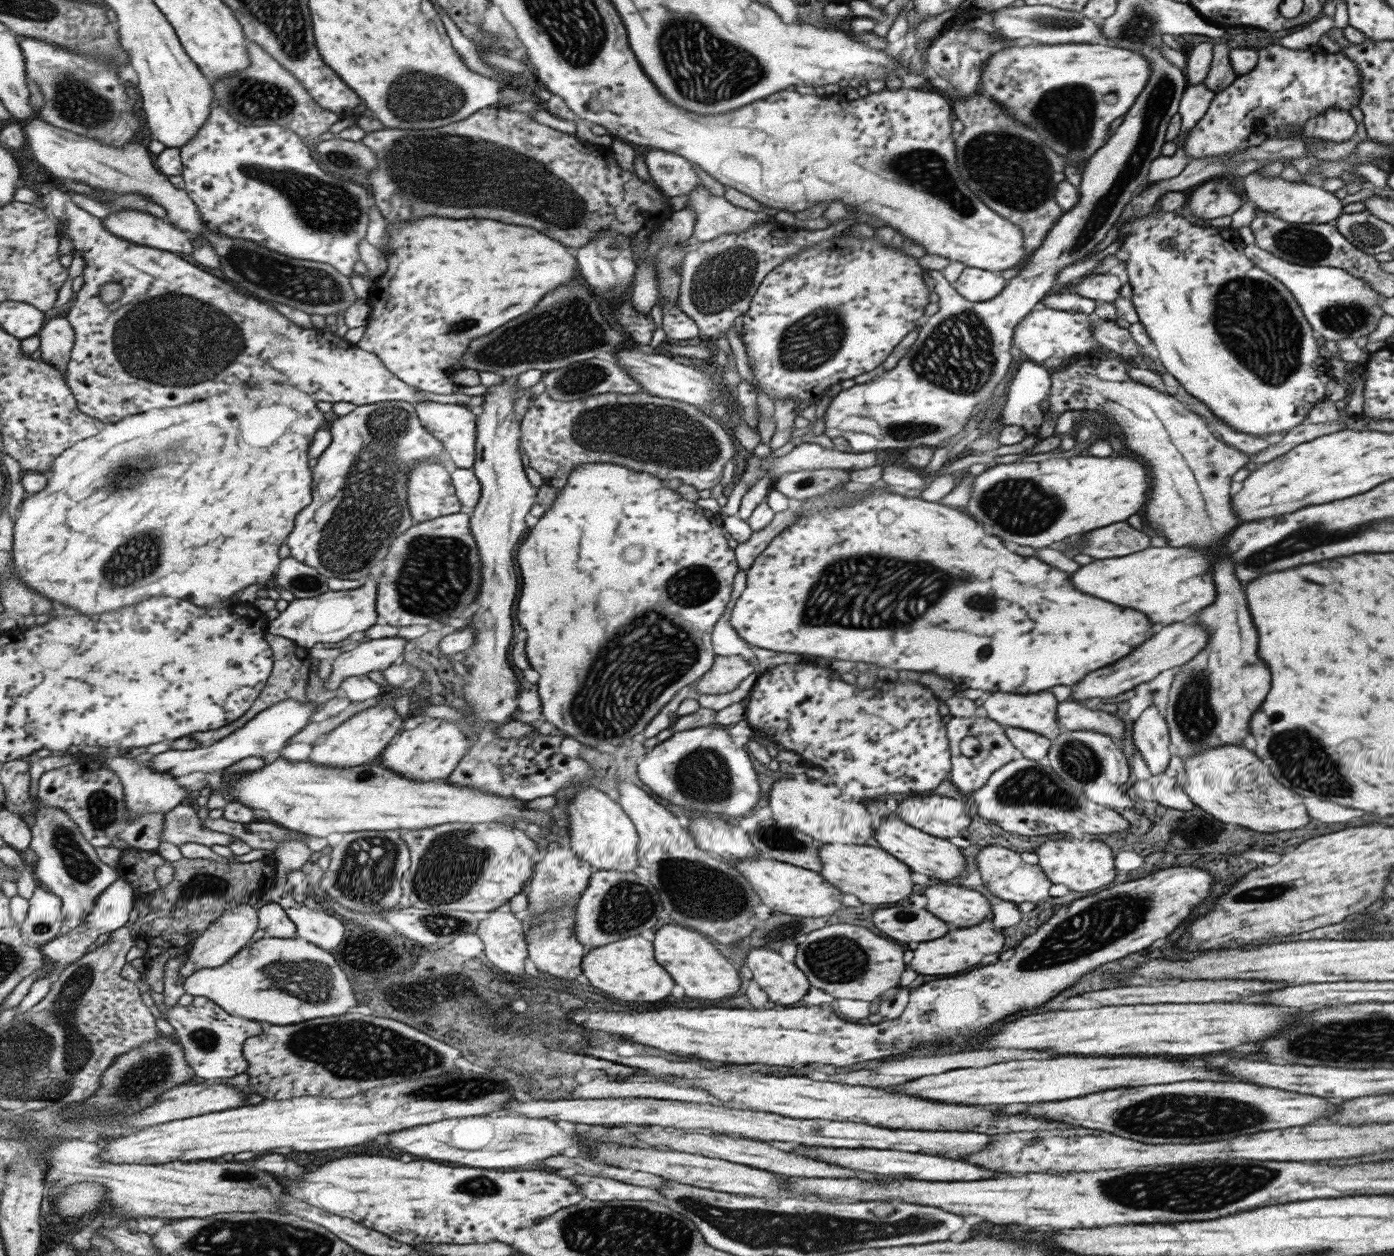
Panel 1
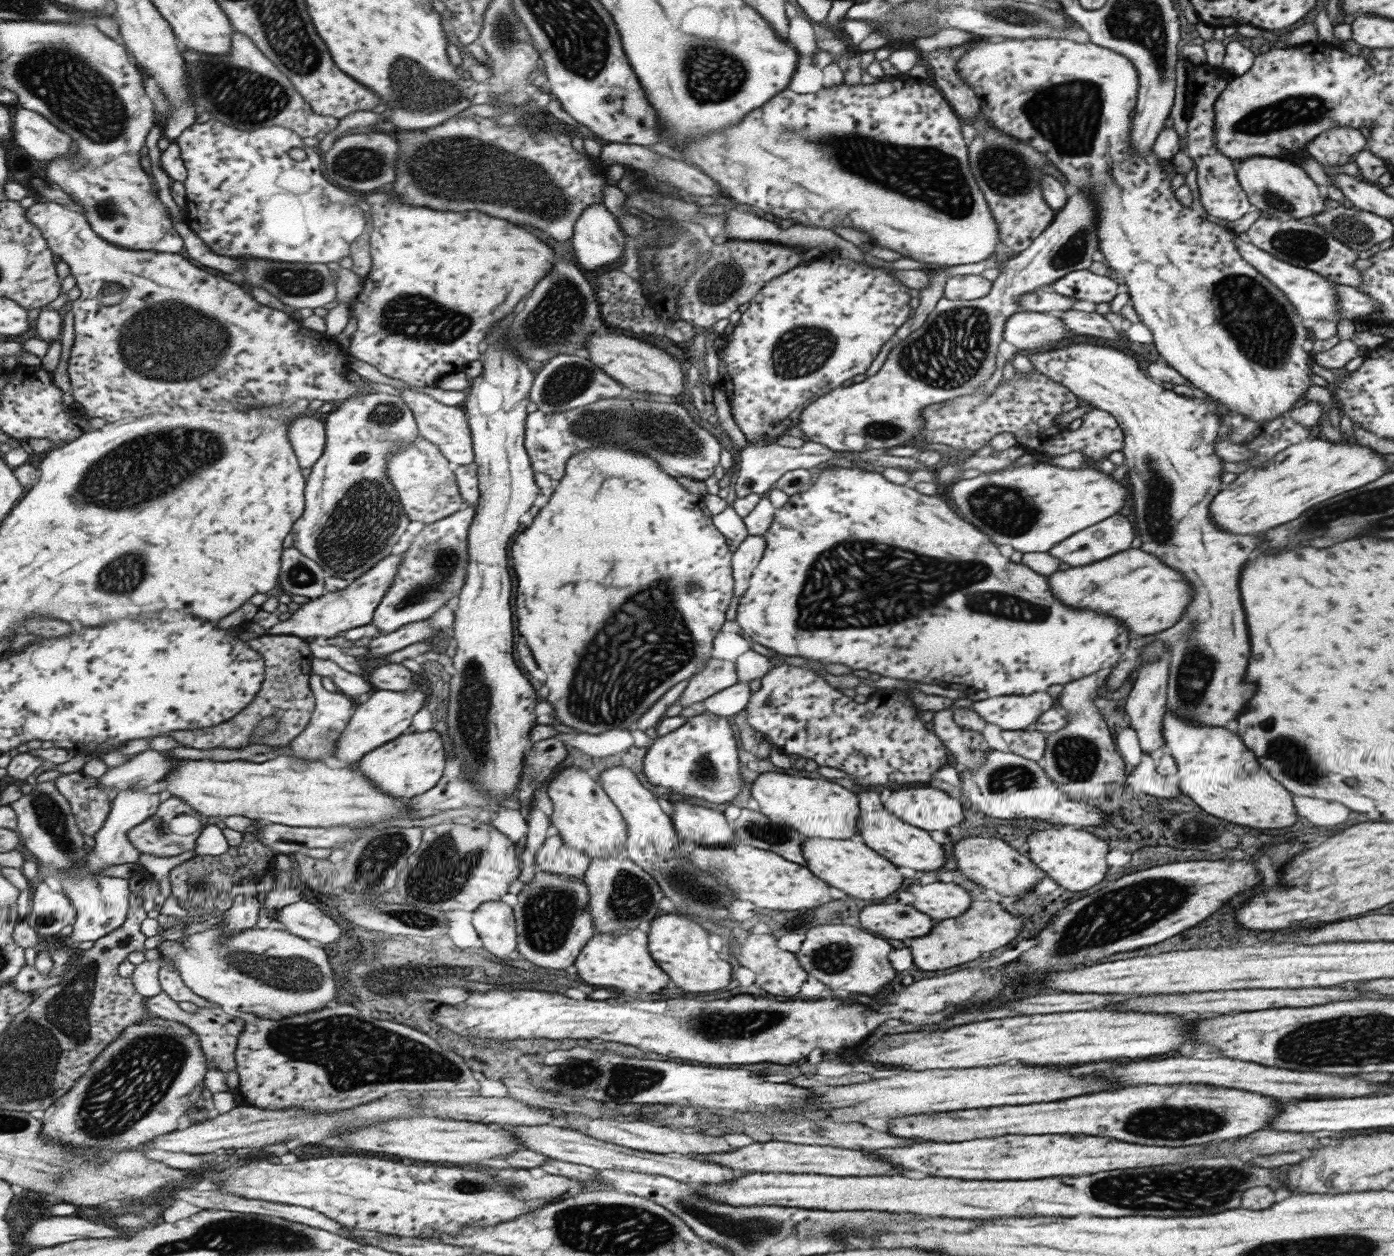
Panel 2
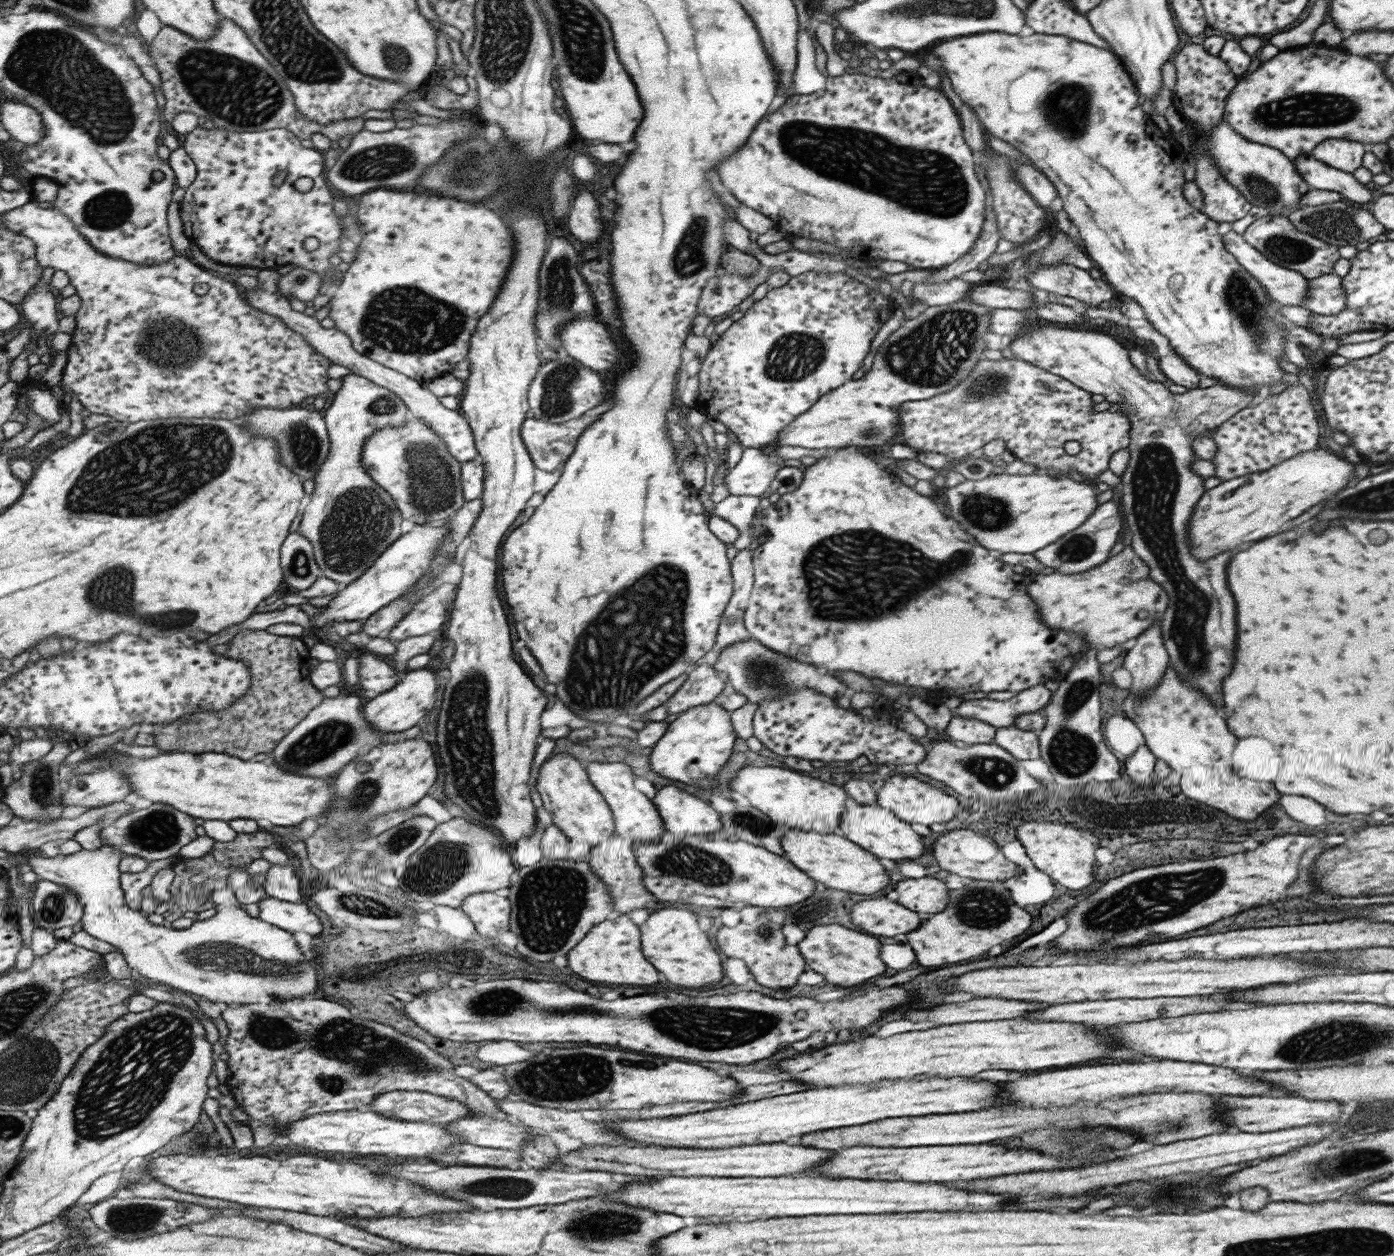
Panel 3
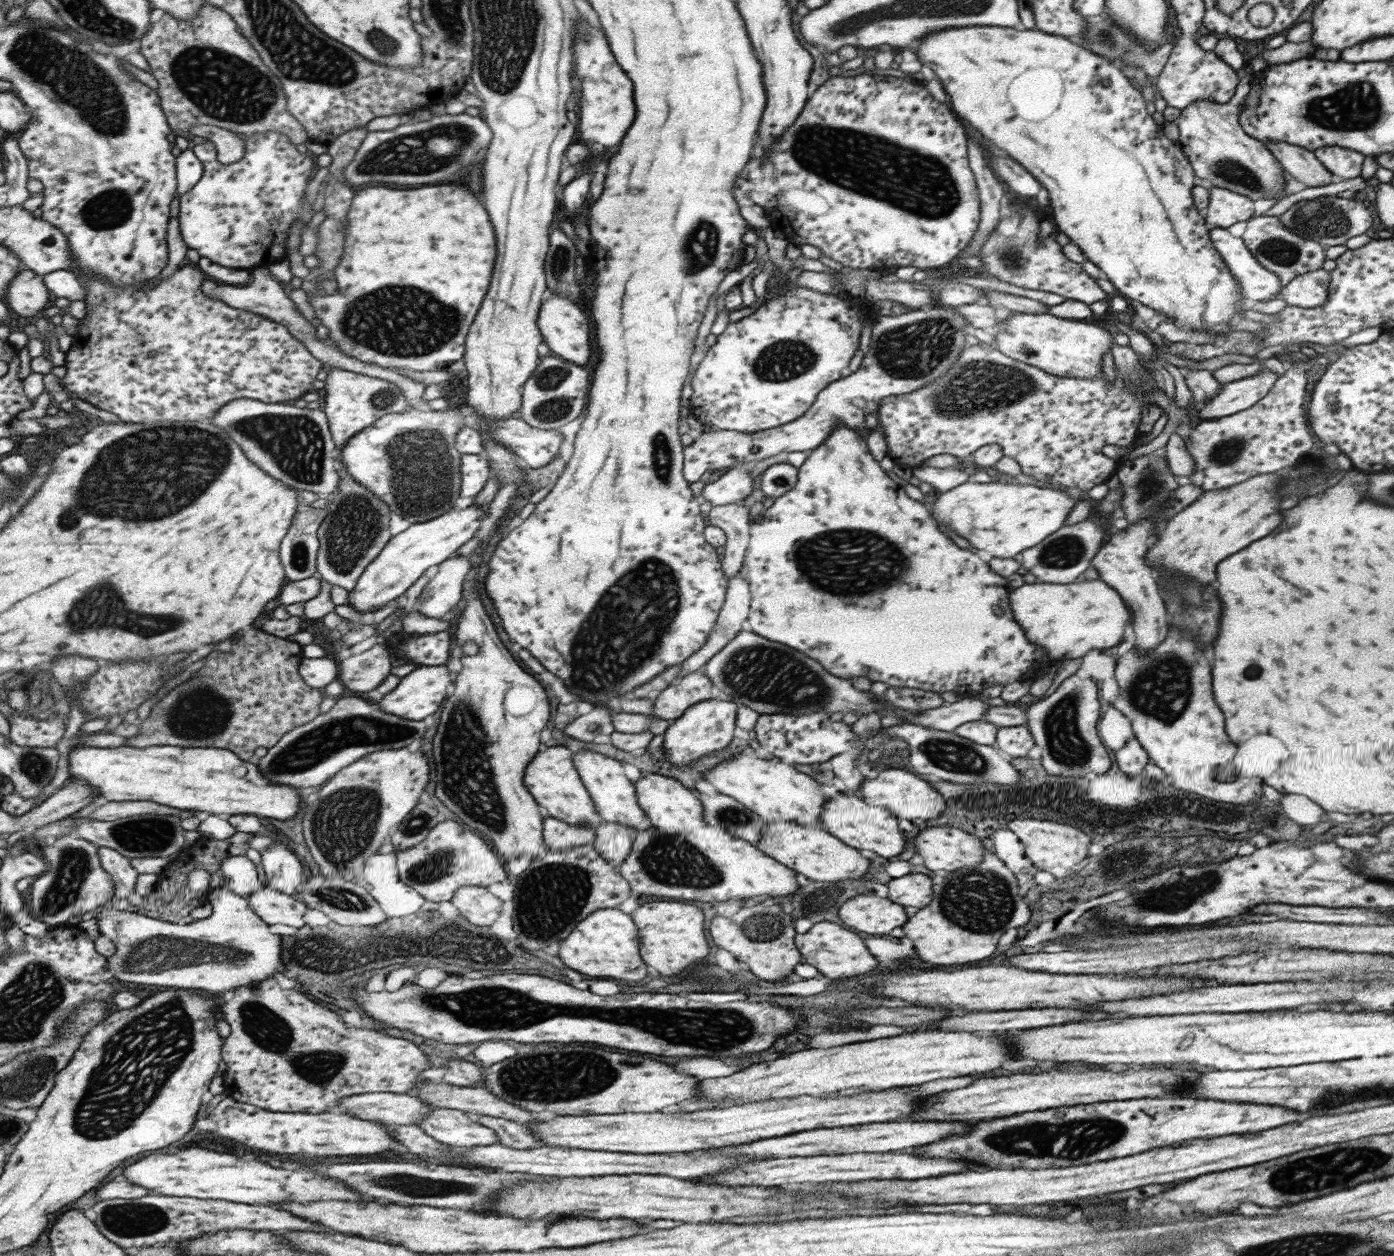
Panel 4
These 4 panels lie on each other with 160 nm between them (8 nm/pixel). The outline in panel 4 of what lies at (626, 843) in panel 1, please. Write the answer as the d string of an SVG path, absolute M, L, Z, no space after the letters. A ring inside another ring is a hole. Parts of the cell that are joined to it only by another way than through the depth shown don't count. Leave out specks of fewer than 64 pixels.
M551 746L537 751L524 770L522 783L540 806L544 816L557 818L568 825L591 825L592 829L603 820L595 812L593 803L573 766L573 753L563 746Z

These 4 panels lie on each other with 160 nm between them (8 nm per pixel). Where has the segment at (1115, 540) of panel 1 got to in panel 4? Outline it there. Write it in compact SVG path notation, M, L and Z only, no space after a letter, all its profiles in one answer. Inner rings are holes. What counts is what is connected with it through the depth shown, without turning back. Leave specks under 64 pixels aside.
M1094 515L1071 526L1064 526L1046 536L1042 541L1019 552L1021 554L1020 572L1029 572L1035 576L1036 582L1050 582L1051 584L1069 584L1080 578L1082 572L1089 566L1094 554L1105 540L1103 529L1105 520L1098 519L1095 524Z

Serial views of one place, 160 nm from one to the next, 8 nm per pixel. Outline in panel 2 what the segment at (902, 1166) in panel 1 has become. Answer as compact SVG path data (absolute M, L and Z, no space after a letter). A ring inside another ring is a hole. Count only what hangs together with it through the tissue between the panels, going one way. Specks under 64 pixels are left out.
M767 1141L764 1143L753 1143L741 1148L731 1149L724 1153L688 1154L689 1157L698 1157L721 1166L728 1166L733 1170L742 1172L767 1173L767 1172L795 1172L807 1174L827 1174L827 1176L893 1176L897 1174L895 1168L889 1164L877 1160L875 1156L867 1152L857 1150L843 1150L843 1148L829 1148L829 1146L815 1146L805 1144L793 1144L791 1142Z

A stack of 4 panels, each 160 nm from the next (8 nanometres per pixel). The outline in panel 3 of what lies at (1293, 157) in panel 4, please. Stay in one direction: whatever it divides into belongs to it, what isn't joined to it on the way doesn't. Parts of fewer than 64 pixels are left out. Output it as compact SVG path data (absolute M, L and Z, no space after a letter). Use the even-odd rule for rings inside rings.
M1310 154L1296 156L1291 161L1309 189L1338 192L1341 197L1363 207L1368 207L1378 196L1367 185L1359 183L1352 173L1331 168Z

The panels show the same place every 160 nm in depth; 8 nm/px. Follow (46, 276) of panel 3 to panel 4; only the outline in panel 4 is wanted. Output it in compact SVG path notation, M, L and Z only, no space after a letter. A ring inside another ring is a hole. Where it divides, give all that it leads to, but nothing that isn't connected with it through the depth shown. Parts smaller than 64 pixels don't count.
M30 269L19 272L4 297L16 314L27 318L46 312L51 302L45 278Z

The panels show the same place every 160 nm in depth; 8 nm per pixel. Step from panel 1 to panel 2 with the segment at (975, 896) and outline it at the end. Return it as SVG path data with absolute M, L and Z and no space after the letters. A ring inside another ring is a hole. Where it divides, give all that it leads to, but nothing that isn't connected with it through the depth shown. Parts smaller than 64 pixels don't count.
M937 880L923 886L909 884L907 890L915 896L911 906L935 920L957 916L969 906L969 893L961 885L951 881Z

